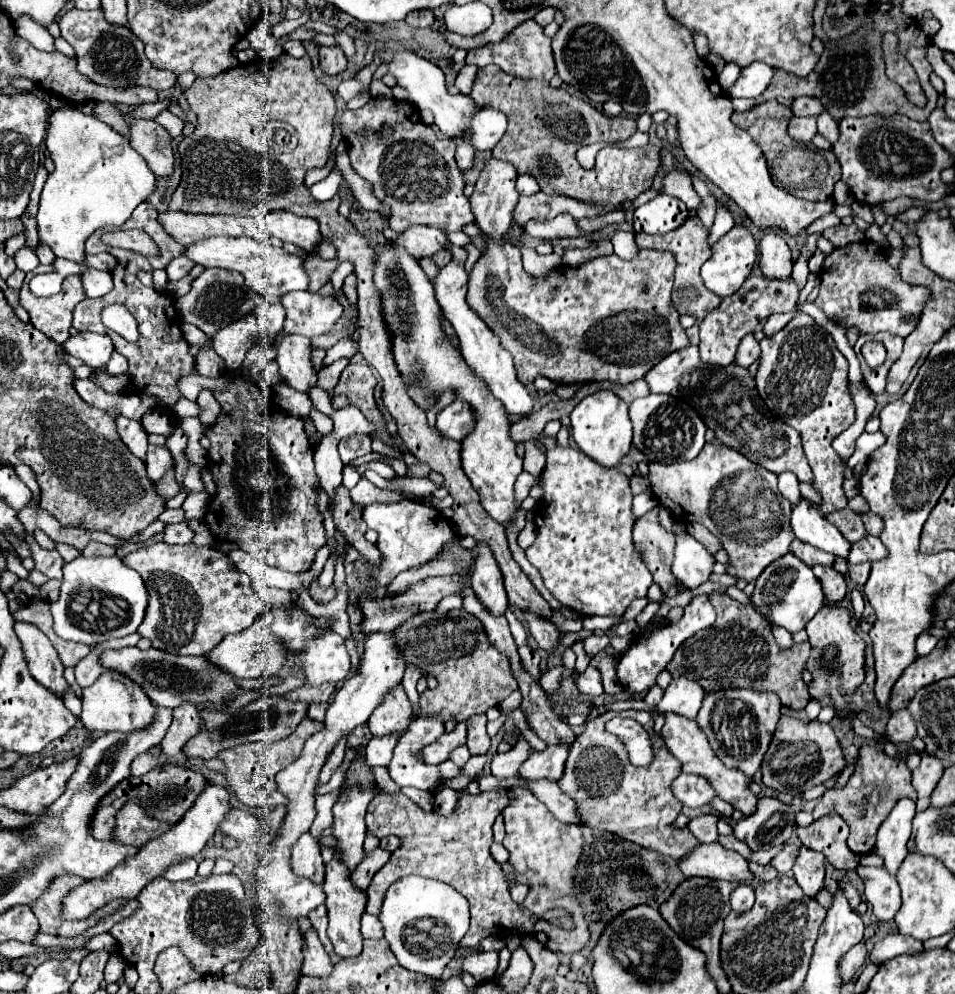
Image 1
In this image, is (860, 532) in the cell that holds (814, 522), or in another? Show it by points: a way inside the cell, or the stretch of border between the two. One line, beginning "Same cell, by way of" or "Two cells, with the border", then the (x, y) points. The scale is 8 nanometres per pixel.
Two cells, with the border (825, 515), (825, 518), (831, 524), (834, 524), (841, 531), (841, 534), (844, 534), (845, 538), (849, 539), (849, 542), (852, 543)

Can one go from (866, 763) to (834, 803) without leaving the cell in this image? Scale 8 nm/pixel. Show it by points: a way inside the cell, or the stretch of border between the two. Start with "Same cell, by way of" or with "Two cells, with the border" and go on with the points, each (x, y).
Same cell, by way of (865, 790)

